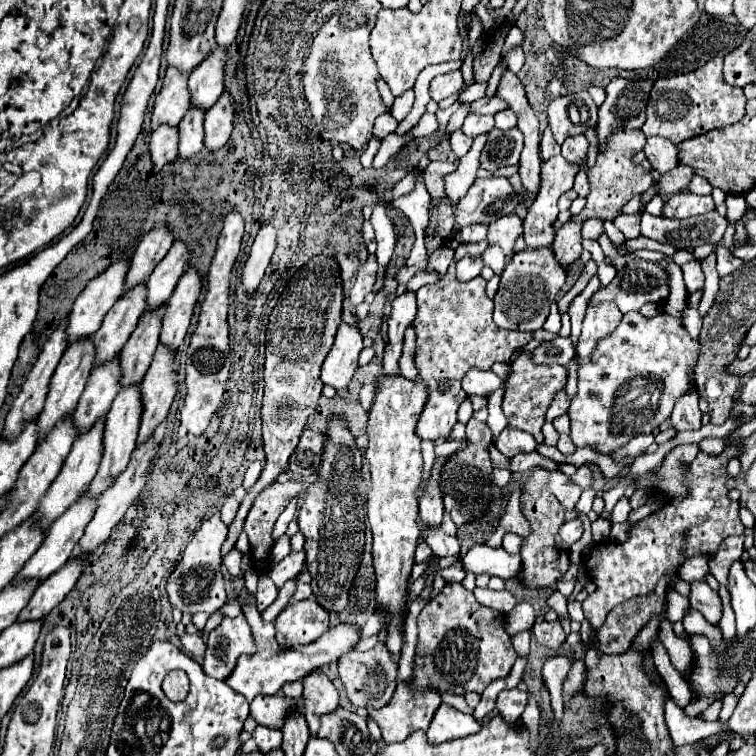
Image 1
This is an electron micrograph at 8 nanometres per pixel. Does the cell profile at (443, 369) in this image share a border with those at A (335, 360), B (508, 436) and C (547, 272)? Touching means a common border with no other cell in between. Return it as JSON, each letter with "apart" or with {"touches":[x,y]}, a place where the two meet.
{"A":"apart","B":"apart","C":{"touches":[502,328]}}

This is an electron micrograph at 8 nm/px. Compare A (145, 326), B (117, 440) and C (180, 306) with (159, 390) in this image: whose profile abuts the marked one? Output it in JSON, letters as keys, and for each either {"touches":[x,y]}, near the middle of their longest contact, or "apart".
{"A":{"touches":[150,364]},"B":{"touches":[140,415]},"C":{"touches":[166,350]}}

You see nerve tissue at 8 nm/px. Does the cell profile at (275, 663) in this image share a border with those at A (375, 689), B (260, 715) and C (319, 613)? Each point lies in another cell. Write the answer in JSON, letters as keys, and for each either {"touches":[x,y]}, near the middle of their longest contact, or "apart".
{"A":{"touches":[343,655]},"B":{"touches":[266,695]},"C":{"touches":[297,645]}}

